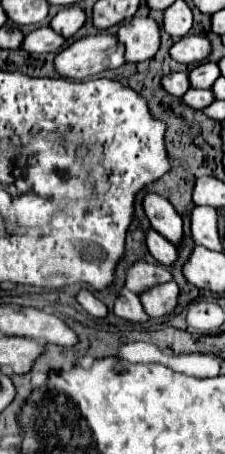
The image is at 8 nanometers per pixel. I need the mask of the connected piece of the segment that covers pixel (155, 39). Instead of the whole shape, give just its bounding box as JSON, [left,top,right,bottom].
[117,17,161,63]

